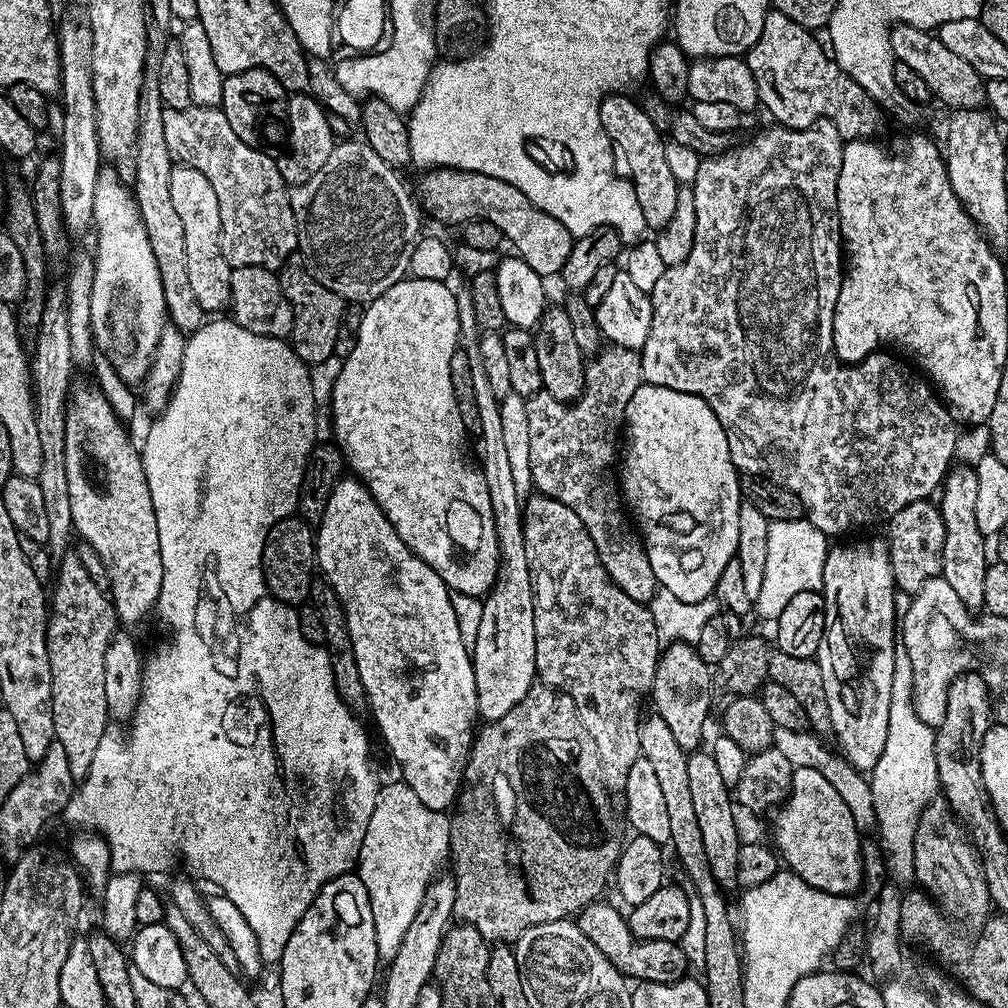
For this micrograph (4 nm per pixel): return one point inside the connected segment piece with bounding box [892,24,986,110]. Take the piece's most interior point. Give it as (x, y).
(953, 81)

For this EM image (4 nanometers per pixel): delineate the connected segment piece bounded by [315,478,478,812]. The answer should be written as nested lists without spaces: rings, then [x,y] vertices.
[[[342,478],[336,483],[330,494],[330,502],[326,502],[326,510],[318,522],[315,534],[319,575],[321,572],[324,575],[321,576],[323,583],[329,584],[334,590],[334,594],[338,594],[340,605],[346,614],[350,642],[354,646],[354,662],[358,666],[358,674],[362,674],[362,686],[366,686],[370,716],[376,719],[376,728],[380,731],[385,746],[392,751],[392,756],[396,759],[401,774],[404,775],[401,776],[403,783],[408,784],[410,790],[414,790],[414,794],[418,794],[422,806],[430,806],[430,810],[439,812],[451,809],[462,791],[464,767],[468,764],[468,752],[472,748],[474,739],[472,723],[477,723],[478,720],[476,711],[478,694],[474,686],[472,658],[469,648],[462,642],[462,634],[458,634],[458,618],[454,618],[452,592],[442,582],[442,578],[438,578],[438,574],[434,574],[434,570],[430,570],[430,566],[426,566],[426,562],[422,562],[422,558],[415,556],[406,546],[406,542],[402,542],[402,538],[398,538],[394,526],[390,526],[384,511],[374,502],[374,498],[367,488],[355,478]]]

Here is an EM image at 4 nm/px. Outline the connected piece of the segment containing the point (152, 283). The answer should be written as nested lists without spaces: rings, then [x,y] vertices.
[[[108,170],[101,171],[98,178],[98,190],[94,190],[94,218],[92,219],[94,225],[94,233],[96,232],[96,256],[94,255],[94,263],[96,265],[96,273],[94,274],[94,286],[90,294],[90,326],[92,327],[92,342],[98,349],[99,355],[105,356],[109,362],[113,364],[114,370],[118,372],[119,378],[122,382],[129,386],[140,386],[146,377],[152,365],[152,359],[156,353],[158,342],[162,338],[166,323],[169,321],[168,307],[166,306],[166,298],[162,294],[162,278],[158,274],[158,262],[154,262],[154,250],[150,250],[150,238],[146,238],[146,226],[142,226],[142,218],[140,211],[136,205],[136,197],[133,189],[128,188],[115,176],[114,173]]]

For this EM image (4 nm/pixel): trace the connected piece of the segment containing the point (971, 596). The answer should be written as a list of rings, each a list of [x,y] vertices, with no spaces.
[[[953,467],[944,478],[939,496],[938,507],[942,514],[942,522],[946,526],[946,546],[942,550],[943,578],[946,582],[950,582],[954,594],[962,598],[967,608],[983,609],[986,570],[990,557],[984,553],[986,537],[978,530],[978,518],[974,514],[974,509],[978,507],[978,478],[975,467]]]

